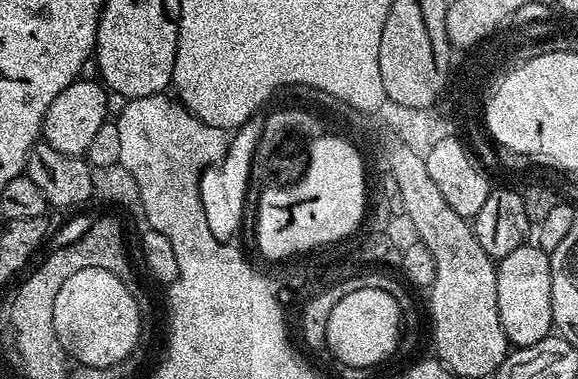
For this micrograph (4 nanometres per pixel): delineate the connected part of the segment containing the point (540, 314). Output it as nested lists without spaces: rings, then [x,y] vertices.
[[[525,244],[514,248],[510,256],[499,259],[496,268],[498,316],[513,347],[530,346],[553,333],[552,259],[539,245]]]

